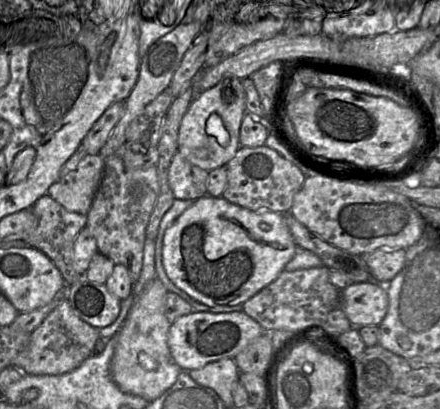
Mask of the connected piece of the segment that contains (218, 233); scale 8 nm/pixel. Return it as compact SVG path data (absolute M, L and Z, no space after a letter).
M206 195L166 230L162 260L170 280L195 300L209 306L238 305L272 283L296 248L283 214L253 211L223 197Z

